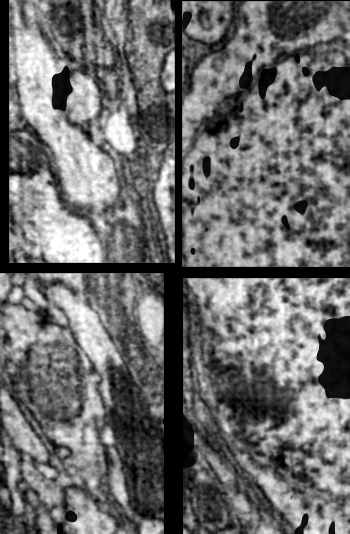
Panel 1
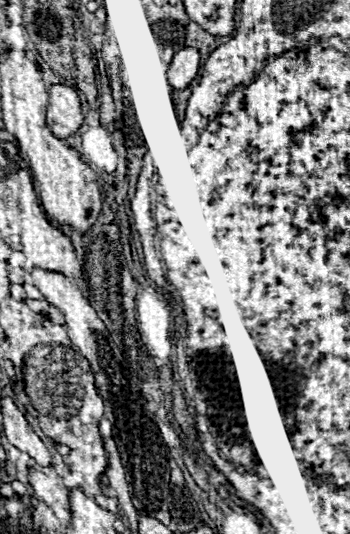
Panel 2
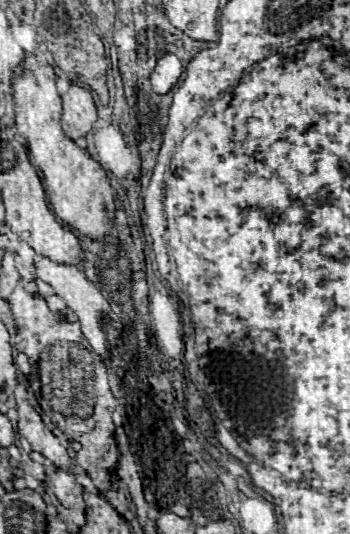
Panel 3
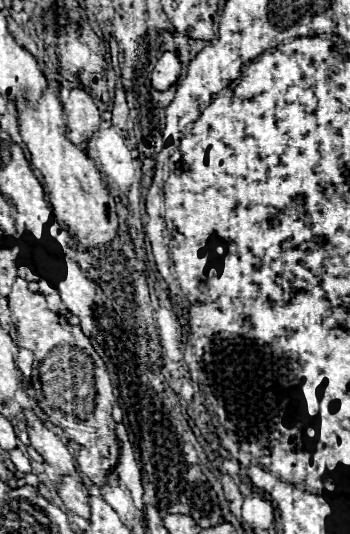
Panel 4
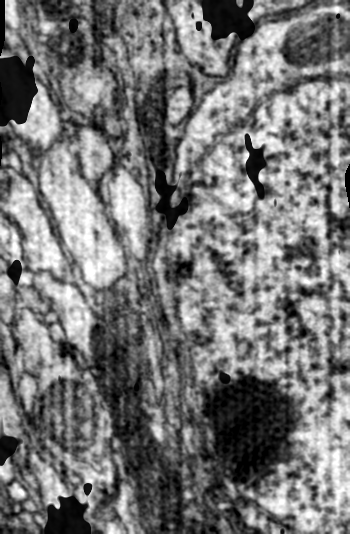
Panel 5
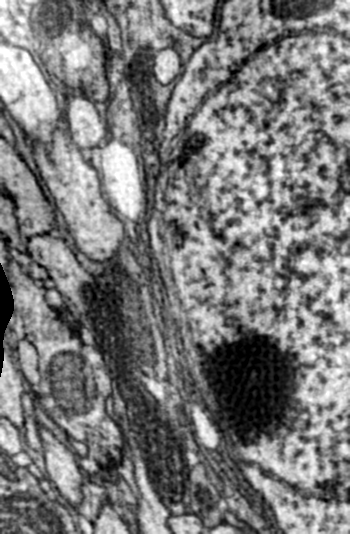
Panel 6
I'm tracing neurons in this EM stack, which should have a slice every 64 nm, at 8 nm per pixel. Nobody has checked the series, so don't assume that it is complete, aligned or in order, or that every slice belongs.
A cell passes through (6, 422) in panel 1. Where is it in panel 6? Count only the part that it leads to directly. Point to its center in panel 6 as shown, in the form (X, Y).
(63, 469)

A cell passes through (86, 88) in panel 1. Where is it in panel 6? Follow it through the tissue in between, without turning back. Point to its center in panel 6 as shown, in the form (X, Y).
(86, 129)

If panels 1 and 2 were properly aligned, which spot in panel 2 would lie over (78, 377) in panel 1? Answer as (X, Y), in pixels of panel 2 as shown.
(77, 376)

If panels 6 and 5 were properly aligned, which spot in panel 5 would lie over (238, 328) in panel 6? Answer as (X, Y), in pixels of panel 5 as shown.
(240, 368)

